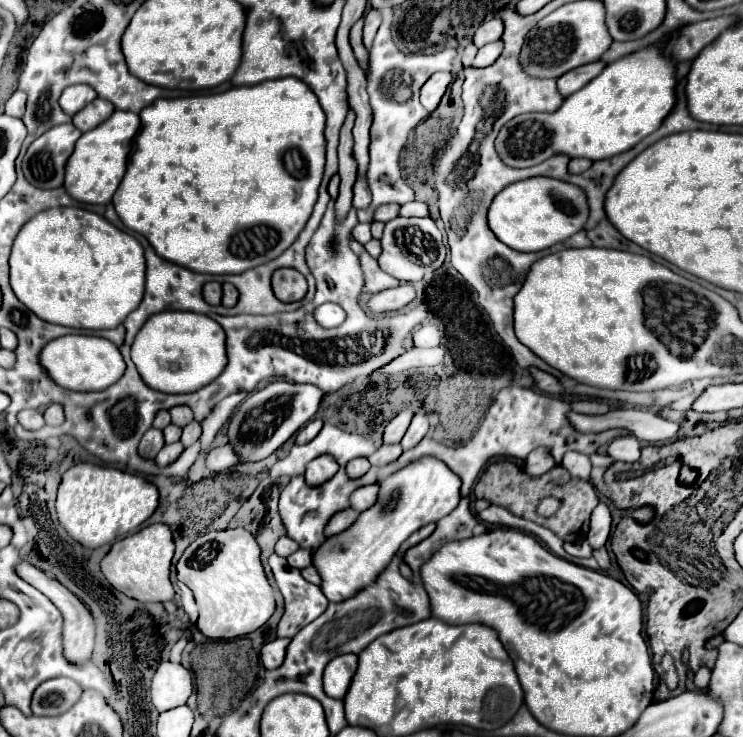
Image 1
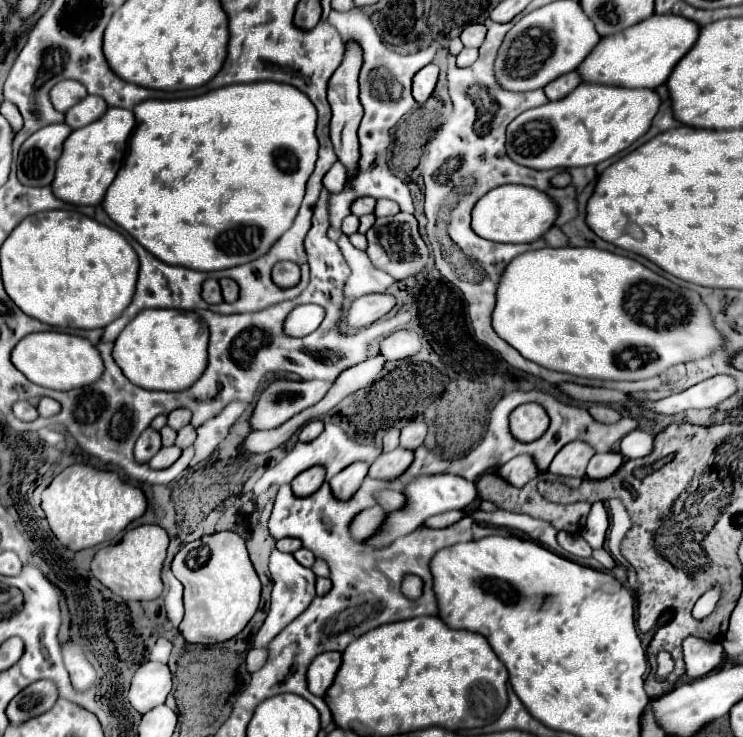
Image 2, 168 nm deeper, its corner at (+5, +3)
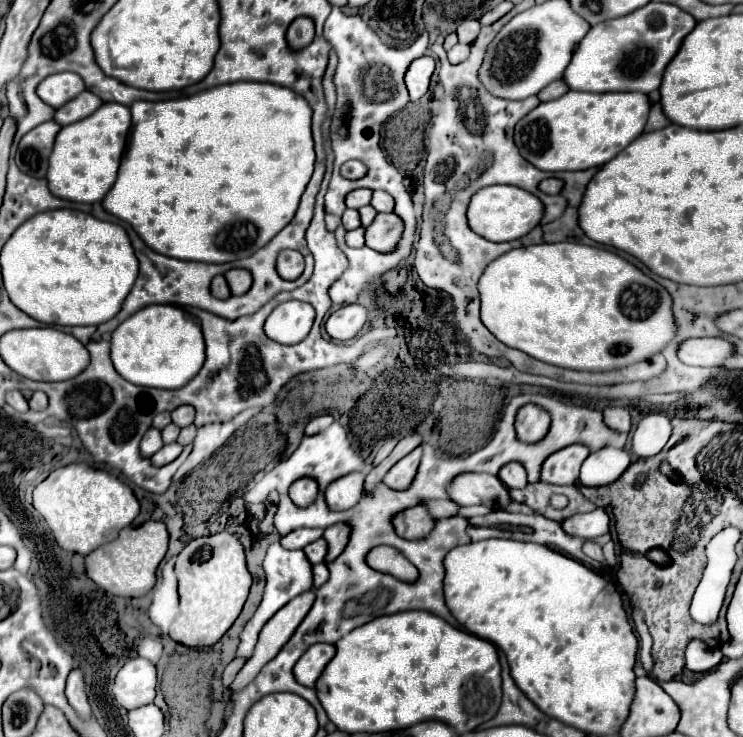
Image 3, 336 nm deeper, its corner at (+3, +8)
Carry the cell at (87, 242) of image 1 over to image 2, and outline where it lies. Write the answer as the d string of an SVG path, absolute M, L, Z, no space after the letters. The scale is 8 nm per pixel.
M47 211L31 215L7 237L1 247L3 285L13 303L27 315L59 327L97 329L115 321L131 303L137 283L139 257L119 231L113 231L91 217L75 215L71 211Z

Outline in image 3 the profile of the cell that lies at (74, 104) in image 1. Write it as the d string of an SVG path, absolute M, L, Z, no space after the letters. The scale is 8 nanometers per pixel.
M61 72L61 74L51 74L49 78L45 78L37 86L37 96L45 104L53 108L61 108L69 100L73 100L77 94L81 94L81 90L85 90L81 76L73 72Z

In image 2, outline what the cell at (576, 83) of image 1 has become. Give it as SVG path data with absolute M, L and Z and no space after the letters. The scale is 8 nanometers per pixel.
M577 71L565 73L563 77L557 77L555 81L551 81L551 83L545 87L545 95L549 97L549 101L563 99L563 97L569 95L579 83L581 83L581 75L579 75Z

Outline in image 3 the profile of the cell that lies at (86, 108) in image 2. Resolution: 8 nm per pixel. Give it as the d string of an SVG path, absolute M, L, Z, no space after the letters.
M85 90L85 92L81 92L79 96L75 96L73 100L69 100L69 104L57 108L53 120L55 120L59 126L73 124L73 122L77 122L77 120L83 120L83 118L91 116L101 104L103 104L103 102L101 102L99 96L95 96L93 92Z

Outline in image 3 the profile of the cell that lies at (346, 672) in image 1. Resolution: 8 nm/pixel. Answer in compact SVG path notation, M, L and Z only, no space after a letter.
M313 644L293 666L293 676L299 684L313 688L327 662L335 656L333 644Z

